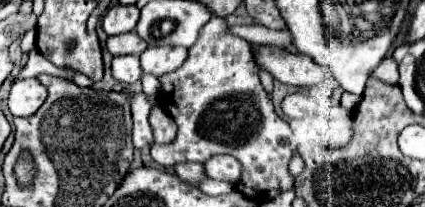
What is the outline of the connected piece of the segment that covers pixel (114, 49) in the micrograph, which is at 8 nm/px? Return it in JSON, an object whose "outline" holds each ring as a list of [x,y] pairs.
{"outline":[[[134,31],[108,37],[106,47],[112,55],[140,55],[148,45]]]}

